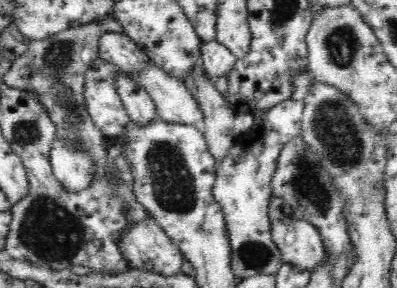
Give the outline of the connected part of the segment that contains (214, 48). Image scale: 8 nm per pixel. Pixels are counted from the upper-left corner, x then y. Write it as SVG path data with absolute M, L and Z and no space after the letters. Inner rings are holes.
M214 40L201 45L201 60L206 77L216 81L234 70L237 57L227 47Z

